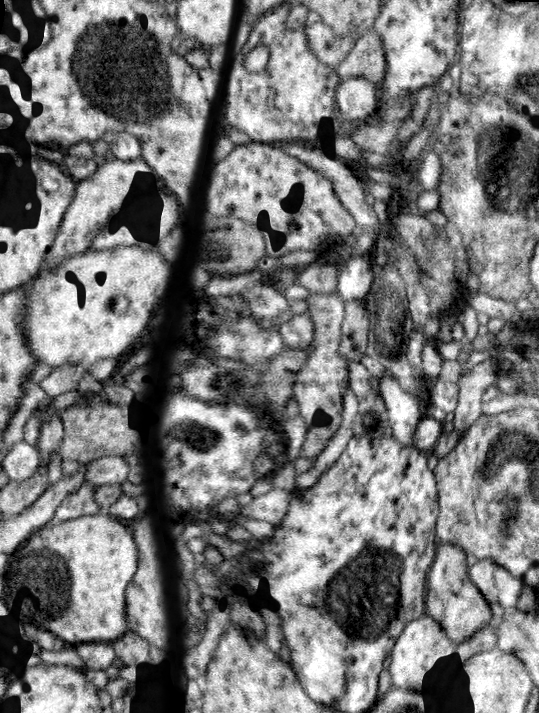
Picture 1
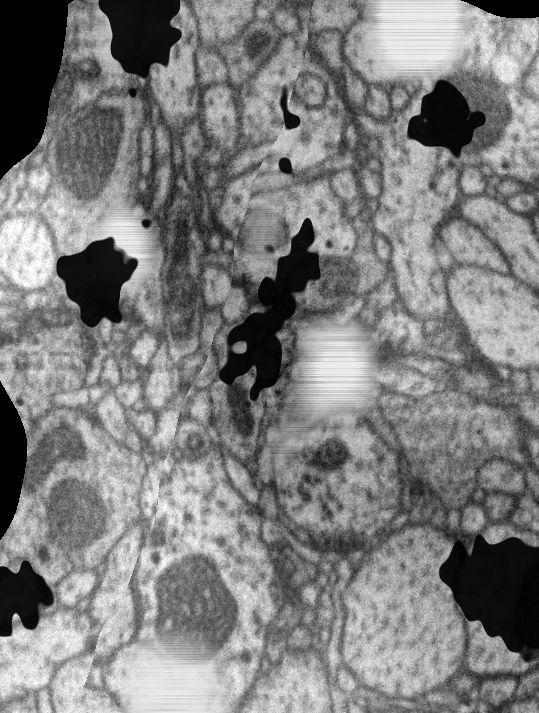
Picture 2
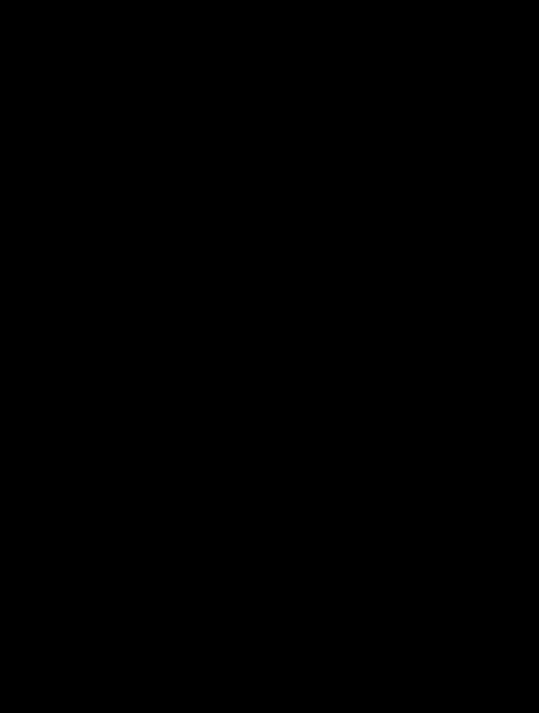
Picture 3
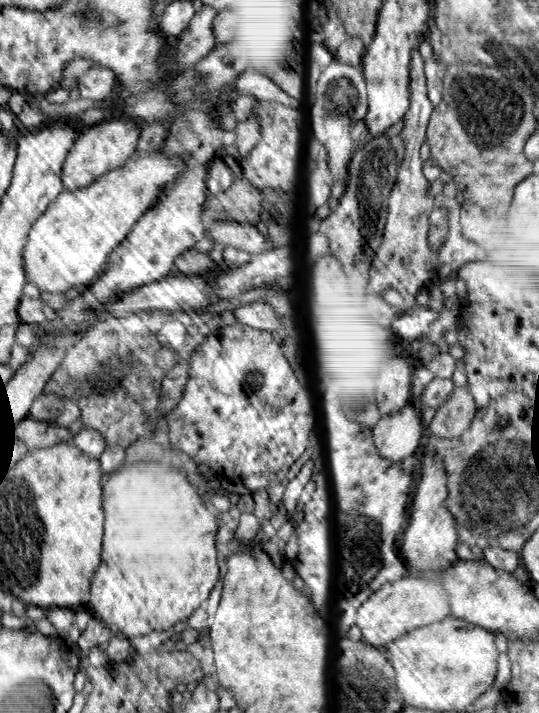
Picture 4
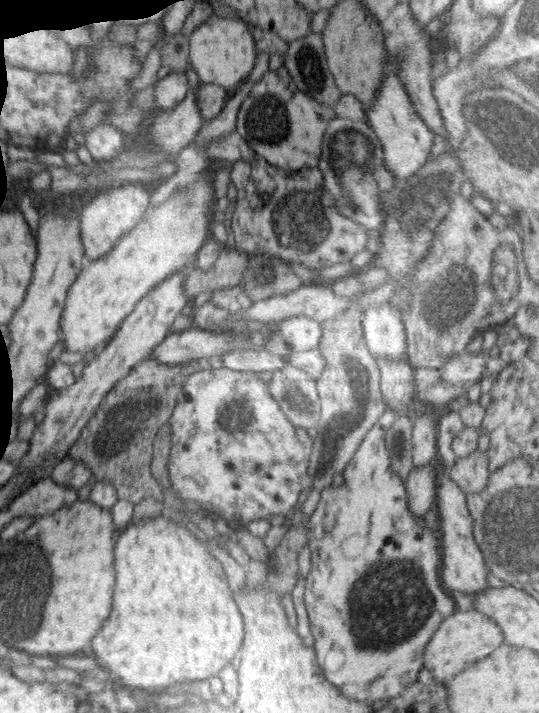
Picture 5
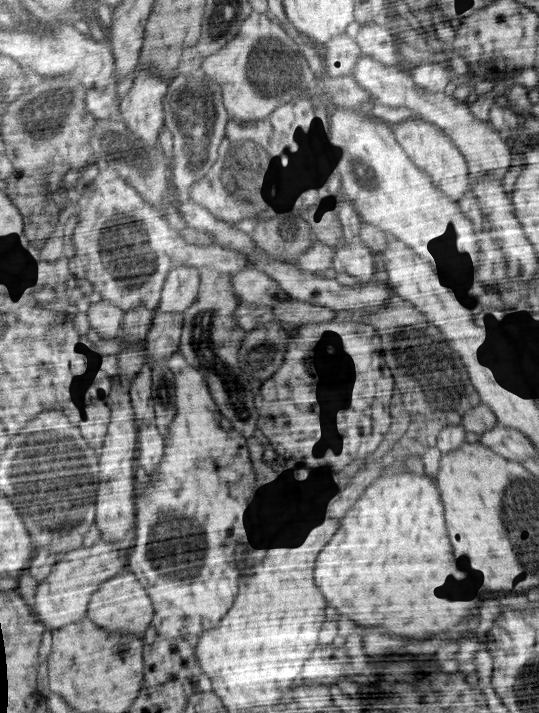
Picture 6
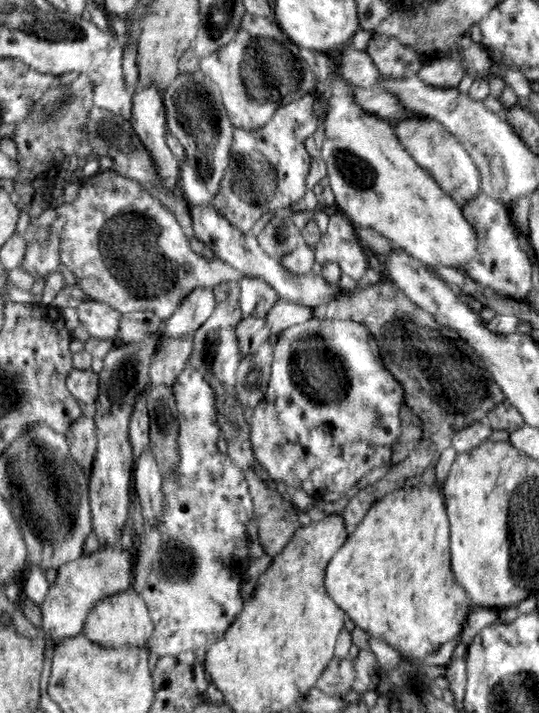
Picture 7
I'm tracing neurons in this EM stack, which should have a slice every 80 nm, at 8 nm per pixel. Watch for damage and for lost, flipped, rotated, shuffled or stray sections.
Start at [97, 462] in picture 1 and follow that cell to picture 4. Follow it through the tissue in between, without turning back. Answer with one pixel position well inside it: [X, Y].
[50, 409]

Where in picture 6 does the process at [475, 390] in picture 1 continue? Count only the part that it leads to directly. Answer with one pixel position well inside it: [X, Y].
[94, 422]

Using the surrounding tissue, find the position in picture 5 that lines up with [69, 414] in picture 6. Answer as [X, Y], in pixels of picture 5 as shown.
[498, 475]

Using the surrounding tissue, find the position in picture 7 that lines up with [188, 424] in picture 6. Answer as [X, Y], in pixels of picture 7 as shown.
[183, 437]

